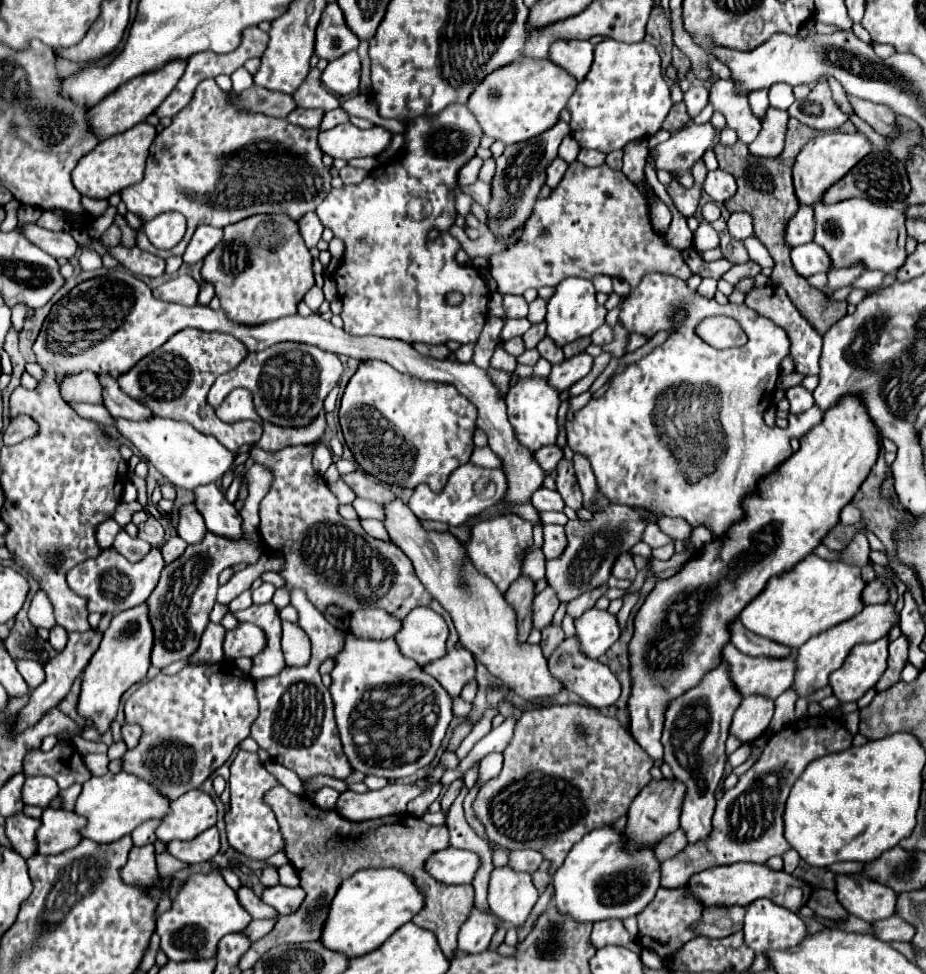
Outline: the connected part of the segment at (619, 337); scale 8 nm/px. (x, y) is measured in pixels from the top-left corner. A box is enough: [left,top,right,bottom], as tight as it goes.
[602,324,628,358]

